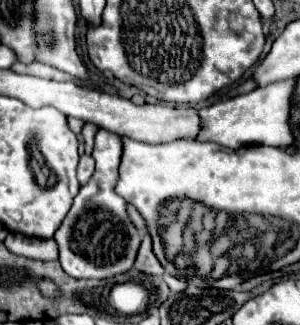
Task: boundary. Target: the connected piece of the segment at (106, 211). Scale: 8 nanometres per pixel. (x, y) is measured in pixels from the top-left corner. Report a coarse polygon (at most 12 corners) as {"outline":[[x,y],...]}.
{"outline":[[98,130],[96,172],[54,234],[68,276],[128,272],[140,234],[114,192],[122,138]]}

